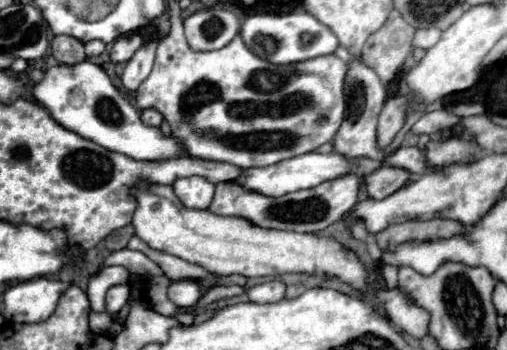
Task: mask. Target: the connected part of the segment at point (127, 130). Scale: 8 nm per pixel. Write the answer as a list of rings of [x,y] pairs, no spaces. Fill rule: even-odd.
[[[88,59],[76,65],[48,67],[42,81],[32,87],[32,95],[64,129],[74,131],[108,151],[116,151],[138,161],[172,159],[176,155],[186,155],[182,143],[176,137],[164,137],[160,129],[144,125],[140,121],[140,111],[118,93],[104,67]]]

